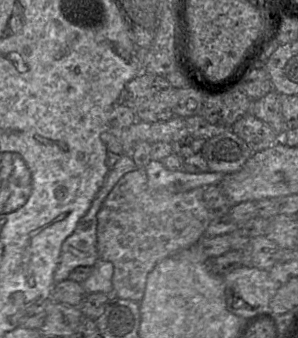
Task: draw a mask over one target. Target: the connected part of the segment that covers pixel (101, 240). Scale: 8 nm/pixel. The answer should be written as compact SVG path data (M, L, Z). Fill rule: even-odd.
M144 169L122 176L97 214L99 259L113 264L113 294L140 302L149 273L163 259L196 245L204 236L211 216L203 200L203 188L188 191L155 190L148 186Z

